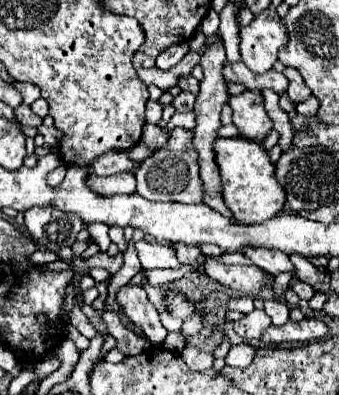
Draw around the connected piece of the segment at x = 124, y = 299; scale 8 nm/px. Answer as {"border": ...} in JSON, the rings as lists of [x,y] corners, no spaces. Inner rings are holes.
{"border":[[[125,285],[119,289],[115,299],[121,305],[123,313],[135,325],[139,325],[143,329],[143,333],[147,335],[147,339],[151,343],[163,343],[163,339],[167,337],[167,329],[163,327],[163,323],[159,319],[159,311],[155,309],[155,305],[149,303],[143,287]]]}

